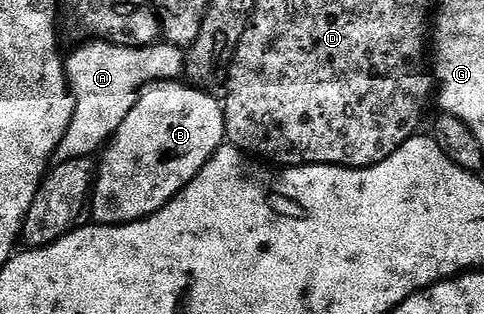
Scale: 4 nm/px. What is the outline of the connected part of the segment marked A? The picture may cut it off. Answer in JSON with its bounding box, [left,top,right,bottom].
[55,42,185,164]

